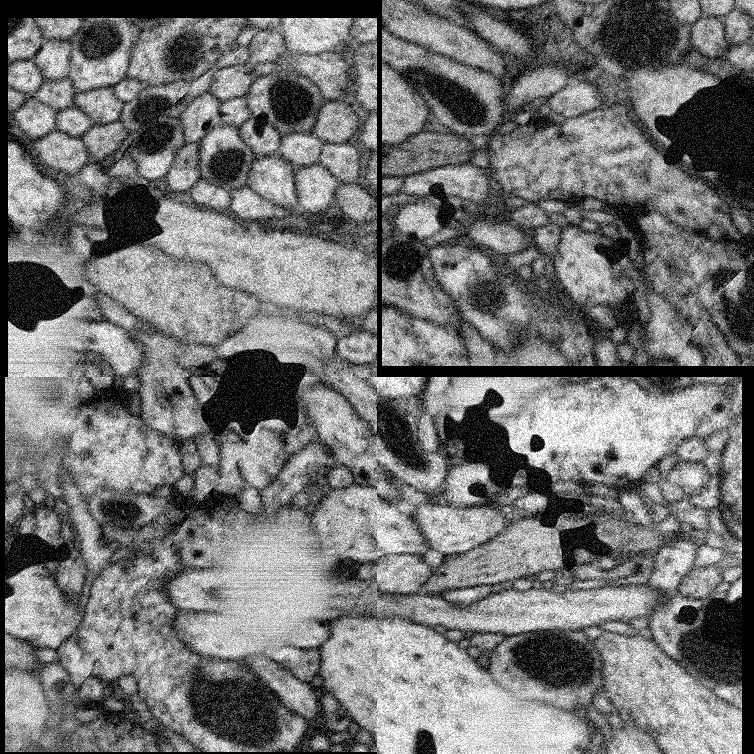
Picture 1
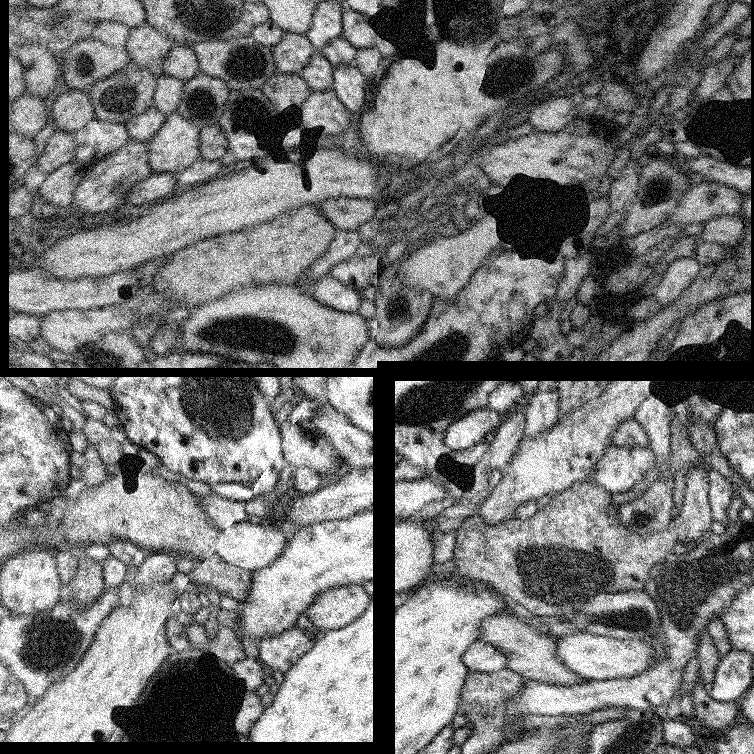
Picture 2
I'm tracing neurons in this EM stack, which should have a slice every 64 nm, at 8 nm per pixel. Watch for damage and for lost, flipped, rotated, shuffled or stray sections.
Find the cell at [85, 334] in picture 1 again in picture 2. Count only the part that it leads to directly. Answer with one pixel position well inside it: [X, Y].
[328, 291]

